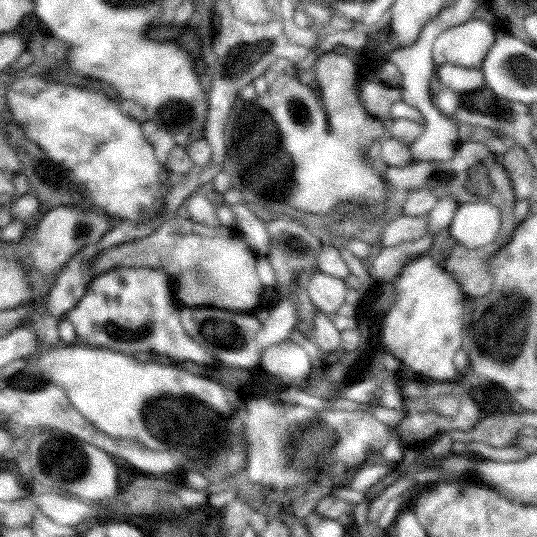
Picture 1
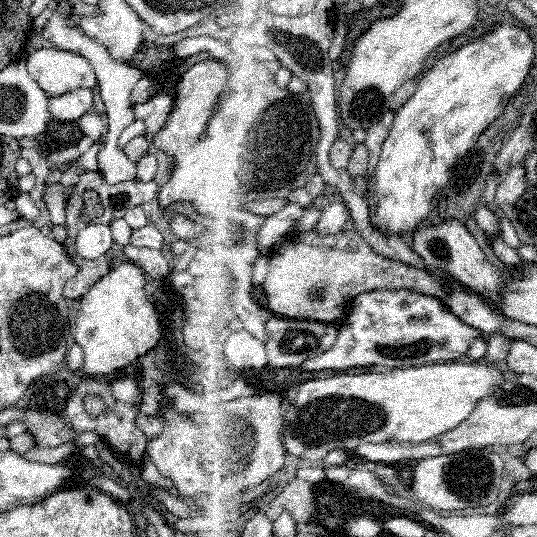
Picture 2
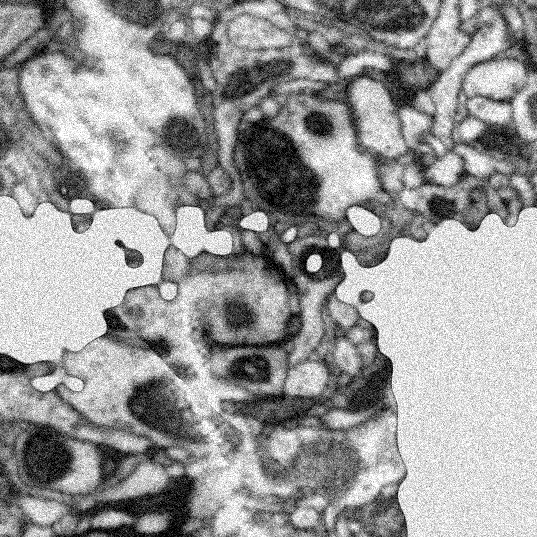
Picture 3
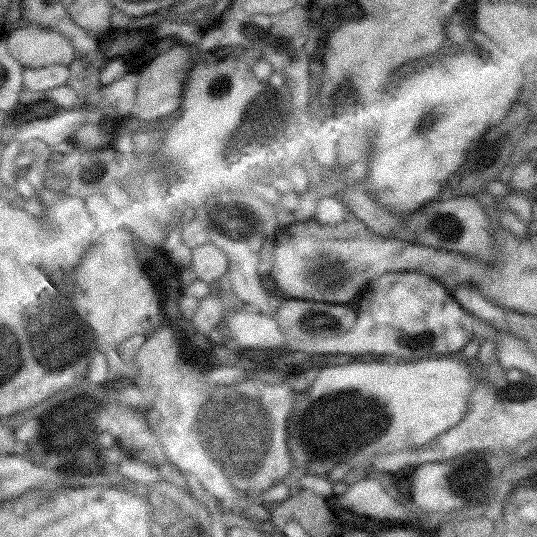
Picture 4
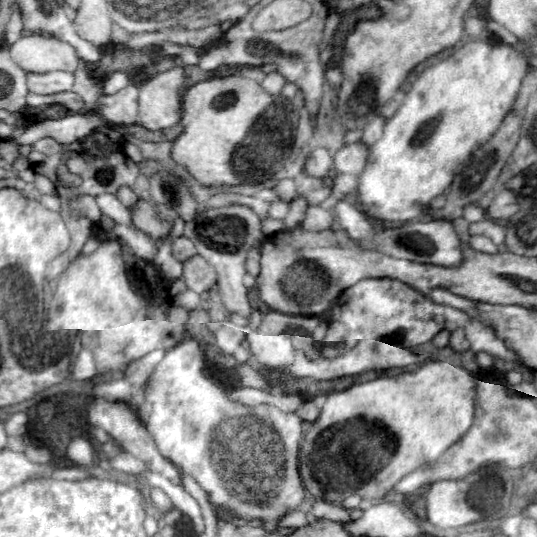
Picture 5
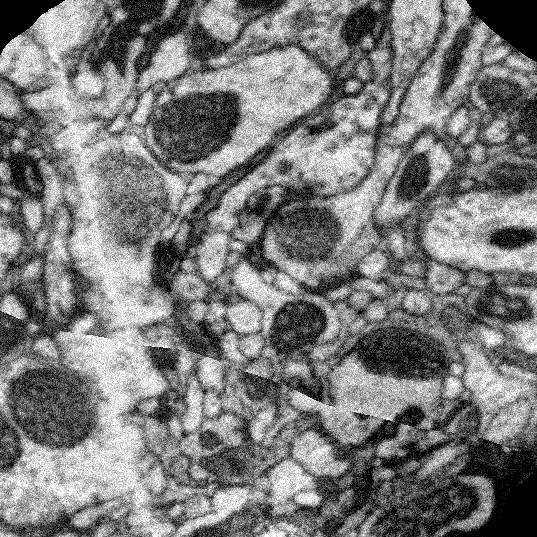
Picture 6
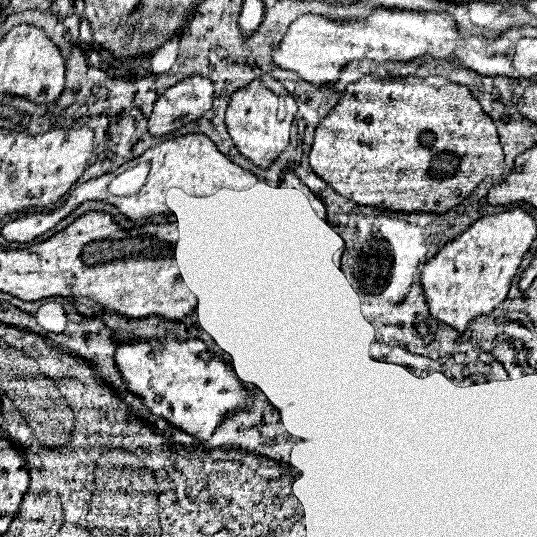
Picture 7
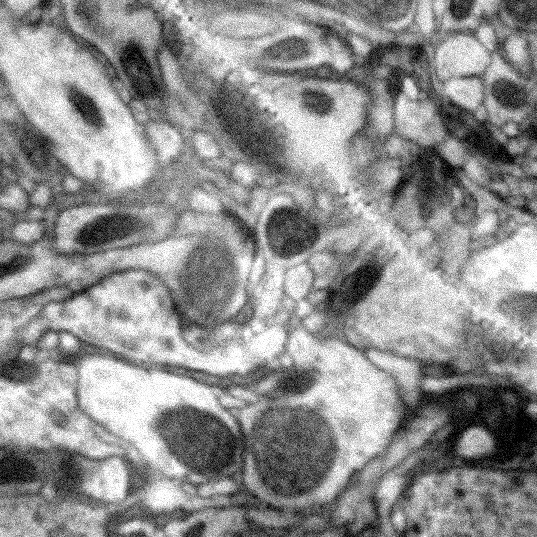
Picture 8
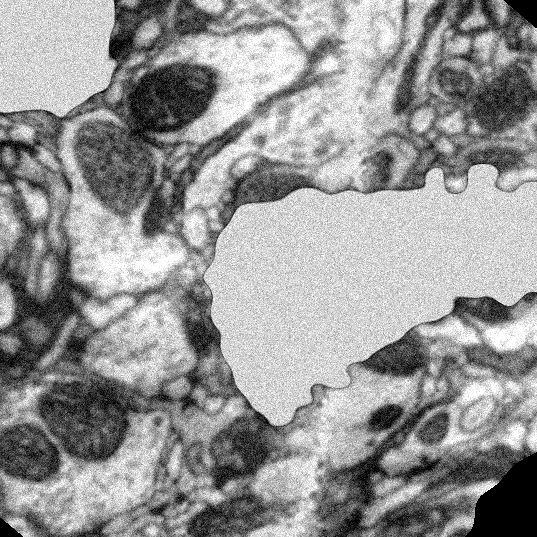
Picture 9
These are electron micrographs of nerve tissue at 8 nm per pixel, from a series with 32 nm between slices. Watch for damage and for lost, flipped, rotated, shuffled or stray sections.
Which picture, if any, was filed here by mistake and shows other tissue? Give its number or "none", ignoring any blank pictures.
7

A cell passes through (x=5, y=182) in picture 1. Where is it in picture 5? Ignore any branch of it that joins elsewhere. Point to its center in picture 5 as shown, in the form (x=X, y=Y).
(x=504, y=207)

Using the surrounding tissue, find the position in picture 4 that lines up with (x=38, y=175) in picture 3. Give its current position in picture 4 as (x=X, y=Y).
(x=511, y=151)

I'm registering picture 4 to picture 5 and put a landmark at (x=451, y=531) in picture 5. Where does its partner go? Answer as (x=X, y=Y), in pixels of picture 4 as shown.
(x=434, y=514)

